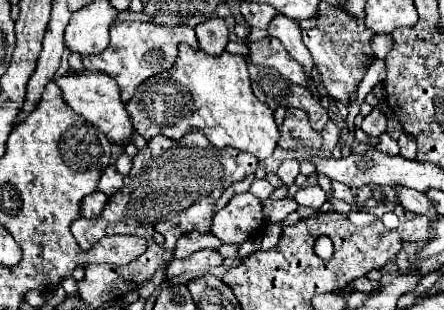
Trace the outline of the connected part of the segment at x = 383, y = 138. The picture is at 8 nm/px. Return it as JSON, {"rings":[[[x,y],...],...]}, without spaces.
{"rings":[[[387,132],[379,136],[379,144],[376,149],[390,156],[399,154],[399,146],[396,140],[392,139]]]}

